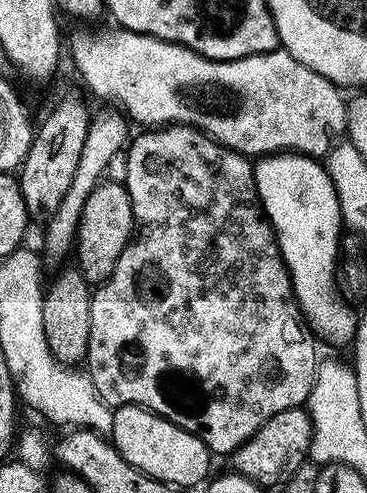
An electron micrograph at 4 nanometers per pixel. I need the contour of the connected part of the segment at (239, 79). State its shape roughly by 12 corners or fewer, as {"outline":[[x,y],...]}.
{"outline":[[76,30],[81,80],[141,127],[323,159],[341,87],[283,48],[216,62]]}

